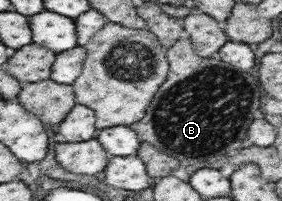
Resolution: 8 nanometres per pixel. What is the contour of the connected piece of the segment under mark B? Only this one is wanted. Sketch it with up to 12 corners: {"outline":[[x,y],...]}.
{"outline":[[187,35],[169,76],[142,143],[221,167],[259,110],[253,74],[203,58]]}

